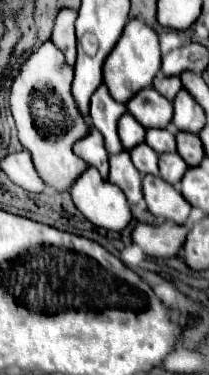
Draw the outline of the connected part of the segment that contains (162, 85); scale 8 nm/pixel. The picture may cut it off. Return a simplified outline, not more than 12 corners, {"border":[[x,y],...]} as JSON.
{"border":[[155,77],[155,87],[163,97],[173,101],[183,85],[179,77]]}

